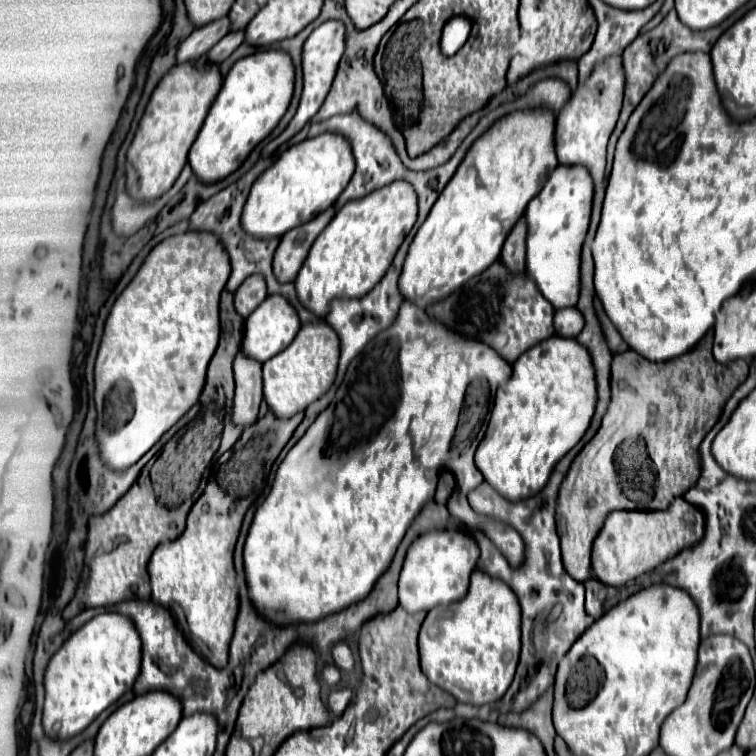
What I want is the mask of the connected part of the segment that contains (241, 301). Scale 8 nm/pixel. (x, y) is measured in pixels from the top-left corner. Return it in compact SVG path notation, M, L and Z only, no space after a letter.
M252 274L248 276L238 292L234 294L234 306L236 306L236 312L242 316L242 318L248 318L256 308L258 304L266 298L266 280L262 274Z

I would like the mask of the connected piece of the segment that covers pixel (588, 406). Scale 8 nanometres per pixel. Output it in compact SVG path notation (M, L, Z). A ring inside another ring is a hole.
M552 336L526 350L514 362L512 378L498 388L486 436L476 450L476 466L484 474L484 480L508 500L520 500L538 494L546 486L560 458L566 456L586 434L596 410L596 402L596 372L586 346L578 344L574 338Z

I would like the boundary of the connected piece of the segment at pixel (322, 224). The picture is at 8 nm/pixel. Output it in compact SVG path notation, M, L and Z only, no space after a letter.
M332 206L322 214L318 214L316 218L312 218L310 222L296 226L282 236L280 246L274 254L274 274L280 282L292 282L298 276L298 270L302 268L312 242L328 226L334 214L336 214L336 208Z

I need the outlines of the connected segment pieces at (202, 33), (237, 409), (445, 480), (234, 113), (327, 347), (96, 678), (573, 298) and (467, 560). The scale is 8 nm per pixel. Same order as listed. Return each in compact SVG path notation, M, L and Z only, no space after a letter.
M220 18L214 20L206 26L196 28L182 44L178 50L178 64L180 62L188 62L188 60L196 60L202 54L206 54L216 42L220 42L220 38L224 38L230 32L230 18Z
M240 350L234 360L234 380L236 396L232 420L236 424L250 426L252 422L256 422L262 402L262 364L254 362Z
M446 470L440 474L440 482L438 482L438 490L436 490L436 502L438 504L446 504L446 500L450 498L452 490L456 488L456 480L454 476Z
M266 50L266 52L256 52L252 56L240 58L228 72L222 84L222 90L214 100L196 142L190 148L188 160L196 178L202 182L218 182L230 176L232 172L236 172L240 164L248 158L248 154L254 150L254 146L260 144L278 126L280 118L286 114L290 106L292 94L294 94L294 64L284 50Z
M304 324L294 342L264 362L264 398L278 418L292 418L324 396L336 378L340 356L338 334L326 324Z
M104 612L86 622L62 644L46 668L44 732L50 738L66 740L88 728L100 712L134 686L140 672L140 658L142 642L130 618L118 612Z
M558 166L544 182L540 194L526 208L528 254L526 270L536 278L540 292L552 306L576 306L580 296L580 252L592 214L594 182L584 166Z
M450 528L440 534L446 536L418 536L408 548L402 572L400 572L400 604L410 612L428 612L434 606L450 604L466 596L470 574L480 558L480 548L470 532Z

